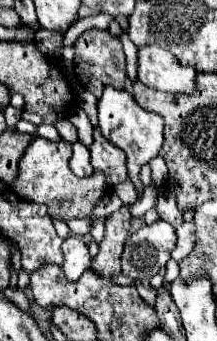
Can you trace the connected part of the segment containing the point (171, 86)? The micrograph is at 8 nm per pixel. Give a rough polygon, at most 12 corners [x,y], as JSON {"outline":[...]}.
{"outline":[[157,45],[137,51],[139,81],[157,91],[191,93],[197,71]]}

